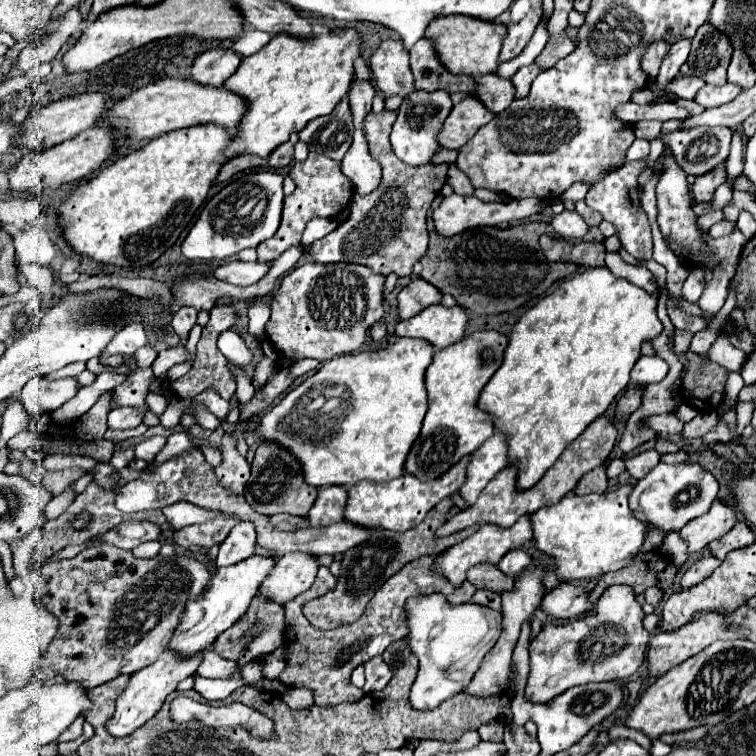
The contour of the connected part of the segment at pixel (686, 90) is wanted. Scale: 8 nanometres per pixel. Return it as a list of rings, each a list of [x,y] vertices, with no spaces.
[[[682,76],[682,78],[676,78],[668,88],[666,88],[666,94],[676,94],[678,98],[684,98],[684,100],[692,100],[696,96],[696,92],[704,86],[706,82],[702,78],[696,78],[696,76]]]

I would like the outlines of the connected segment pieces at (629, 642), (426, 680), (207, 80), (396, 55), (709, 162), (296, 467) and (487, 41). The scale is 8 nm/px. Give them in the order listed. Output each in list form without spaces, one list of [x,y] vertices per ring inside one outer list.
[[[612,586],[596,602],[592,614],[568,624],[542,626],[540,634],[530,642],[530,674],[526,684],[526,700],[546,704],[560,692],[586,682],[628,680],[644,662],[650,634],[642,626],[644,612],[634,598],[632,588]]]
[[[442,594],[410,598],[408,628],[408,644],[420,658],[420,670],[410,690],[410,706],[418,710],[432,710],[440,702],[462,692],[502,630],[498,612],[478,604],[450,606]]]
[[[224,48],[206,50],[194,60],[190,80],[202,86],[222,86],[224,80],[236,72],[240,62],[242,62],[240,56],[234,54],[232,50]]]
[[[384,40],[370,56],[370,68],[376,88],[388,98],[394,94],[408,96],[412,88],[412,70],[408,50],[400,40]]]
[[[698,126],[657,138],[672,148],[676,164],[688,176],[702,176],[728,160],[732,130],[724,126]]]
[[[262,442],[258,446],[252,462],[252,476],[244,486],[244,498],[252,506],[252,510],[264,516],[272,516],[280,512],[290,516],[306,516],[314,504],[316,492],[318,488],[308,486],[304,482],[300,464],[288,450],[284,450],[280,444],[274,444],[274,442]]]
[[[440,16],[432,20],[432,24],[428,24],[424,38],[434,42],[436,56],[440,56],[440,64],[444,64],[448,72],[480,76],[480,74],[496,72],[504,34],[506,34],[506,26],[502,24],[484,22],[470,16]]]

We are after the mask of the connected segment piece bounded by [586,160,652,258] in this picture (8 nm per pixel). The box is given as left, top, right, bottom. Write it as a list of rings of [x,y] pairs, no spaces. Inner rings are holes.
[[[634,160],[624,164],[620,170],[608,174],[600,184],[594,184],[586,196],[586,204],[602,214],[604,220],[612,222],[618,230],[618,238],[622,242],[622,248],[632,254],[634,258],[652,258],[652,234],[650,234],[650,224],[648,216],[642,210],[640,204],[640,194],[638,194],[638,174],[646,162]]]

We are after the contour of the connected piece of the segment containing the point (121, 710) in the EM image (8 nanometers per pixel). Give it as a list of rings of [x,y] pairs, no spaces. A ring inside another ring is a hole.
[[[164,654],[160,656],[160,660],[156,660],[154,664],[142,668],[140,672],[134,672],[126,684],[126,688],[122,690],[122,694],[116,698],[116,710],[112,714],[112,718],[108,720],[106,724],[106,730],[108,734],[112,734],[114,738],[124,738],[128,734],[132,734],[136,728],[140,728],[142,724],[146,724],[150,718],[156,716],[156,712],[162,708],[164,704],[164,698],[176,690],[178,682],[182,682],[184,678],[192,676],[202,660],[202,654],[196,654],[192,658],[186,658],[186,660],[178,660],[176,656],[170,656],[170,654]]]

